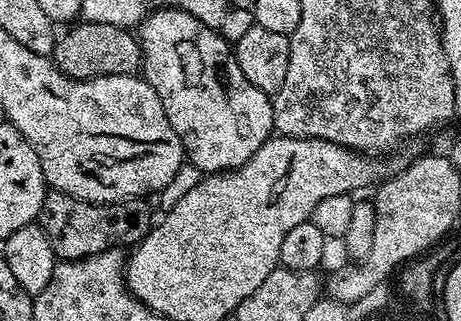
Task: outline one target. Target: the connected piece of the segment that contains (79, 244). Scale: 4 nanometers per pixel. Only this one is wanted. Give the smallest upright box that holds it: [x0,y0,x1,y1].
[36,190,152,260]

